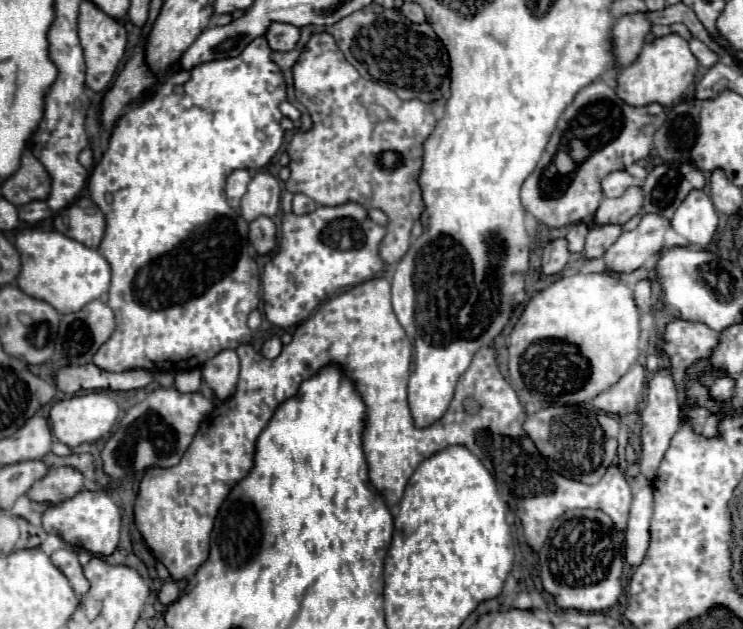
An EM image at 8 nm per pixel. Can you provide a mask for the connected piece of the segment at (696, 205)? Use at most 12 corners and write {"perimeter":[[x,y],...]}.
{"perimeter":[[693,190],[675,210],[671,228],[705,248],[717,232],[709,194]]}

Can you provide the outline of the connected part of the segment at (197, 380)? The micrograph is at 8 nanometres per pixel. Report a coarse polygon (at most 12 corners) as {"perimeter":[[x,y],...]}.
{"perimeter":[[179,370],[175,388],[179,392],[197,392],[201,372]]}

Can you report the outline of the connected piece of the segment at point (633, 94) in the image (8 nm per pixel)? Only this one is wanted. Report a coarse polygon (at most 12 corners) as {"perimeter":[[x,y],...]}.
{"perimeter":[[677,34],[655,38],[619,72],[629,106],[671,106],[697,60]]}

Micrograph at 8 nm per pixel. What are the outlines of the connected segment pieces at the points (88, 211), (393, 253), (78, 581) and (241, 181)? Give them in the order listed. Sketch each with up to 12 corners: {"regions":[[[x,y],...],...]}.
{"regions":[[[89,198],[55,216],[53,228],[97,248],[105,216]],[[329,32],[293,66],[313,128],[285,188],[383,210],[385,264],[423,212],[431,106],[361,78]],[[63,548],[51,554],[53,564],[69,578],[81,596],[89,590],[77,560],[77,550]],[[235,170],[227,178],[225,194],[231,208],[249,186],[249,170]]]}

